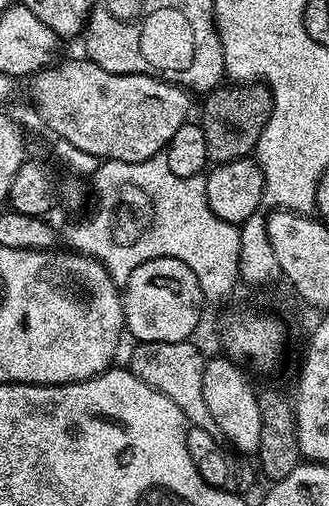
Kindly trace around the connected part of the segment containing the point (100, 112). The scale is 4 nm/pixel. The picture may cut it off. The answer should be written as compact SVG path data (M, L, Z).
M87 59L64 61L48 66L31 78L32 97L36 109L53 138L72 143L81 151L106 161L142 163L151 157L159 157L168 148L170 139L178 127L189 124L193 94L182 85L172 85L159 77L141 73L115 73L98 67Z

